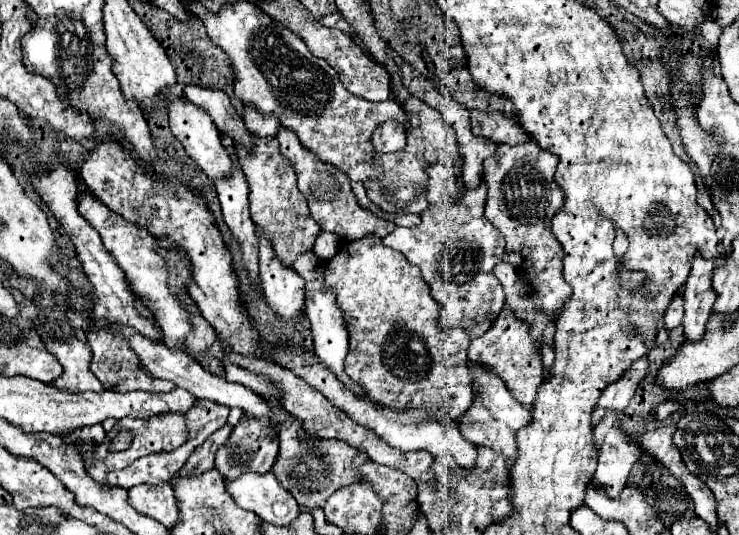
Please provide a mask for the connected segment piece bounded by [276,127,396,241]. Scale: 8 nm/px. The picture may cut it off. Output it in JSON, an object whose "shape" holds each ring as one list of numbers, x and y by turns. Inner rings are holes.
{"shape":[[280,127,276,137,280,141,280,151,294,165,294,171,298,175,298,189,306,195,310,215,320,225,322,231,330,231,330,233,342,237,344,241,356,241,368,233,376,233,378,237,386,237,388,233,392,233,396,229,394,223,390,223,390,221,374,215,372,211,360,207,354,193,352,193,348,175,342,173,340,169,330,167,328,163,320,161,320,157,314,155,312,151,304,149,300,139,288,127]]}

